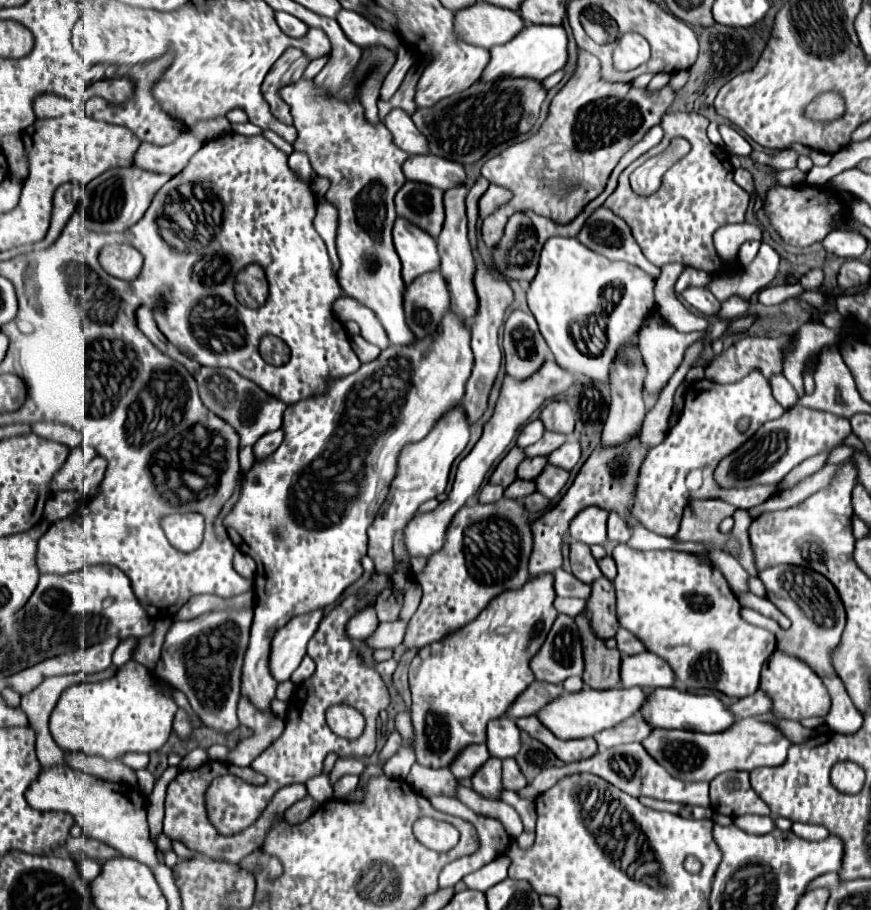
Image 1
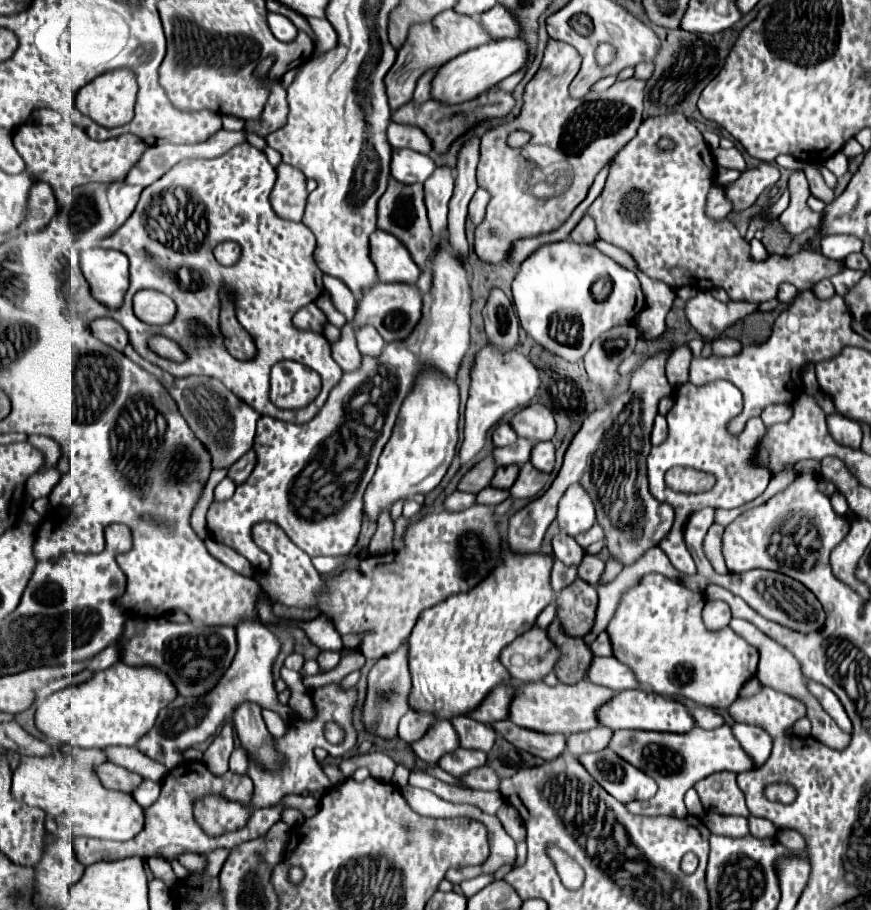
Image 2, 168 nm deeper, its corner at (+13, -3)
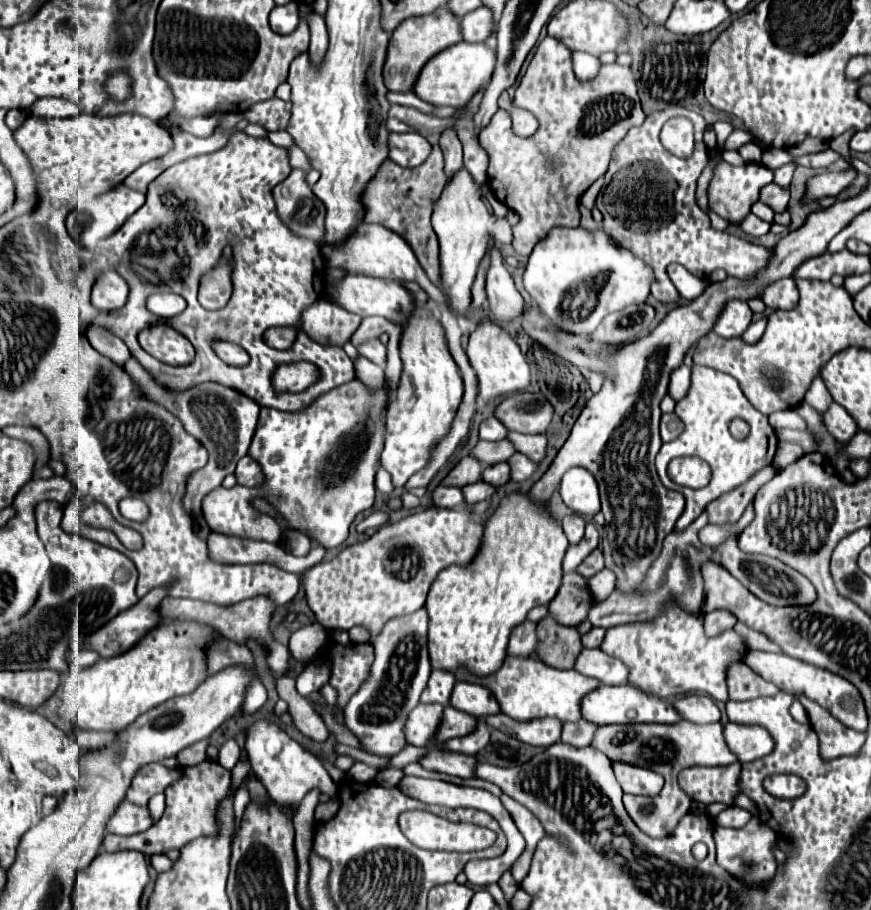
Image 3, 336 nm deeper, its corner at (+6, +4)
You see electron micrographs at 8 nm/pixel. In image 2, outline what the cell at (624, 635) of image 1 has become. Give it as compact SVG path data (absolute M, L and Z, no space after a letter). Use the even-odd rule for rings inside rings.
M600 632L598 638L590 644L590 650L594 652L594 656L612 656L612 644L610 644L610 636L608 632Z

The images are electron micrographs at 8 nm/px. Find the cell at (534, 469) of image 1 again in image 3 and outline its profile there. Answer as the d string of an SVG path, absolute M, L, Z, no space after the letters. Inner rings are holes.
M497 463L493 467L487 467L483 471L483 481L487 481L489 485L501 487L509 481L509 465L507 463Z

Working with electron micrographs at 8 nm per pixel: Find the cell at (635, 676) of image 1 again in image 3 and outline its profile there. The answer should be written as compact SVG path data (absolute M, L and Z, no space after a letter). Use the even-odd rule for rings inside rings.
M581 649L573 665L575 671L587 677L595 677L605 685L625 685L627 669L615 657L605 655L601 649Z

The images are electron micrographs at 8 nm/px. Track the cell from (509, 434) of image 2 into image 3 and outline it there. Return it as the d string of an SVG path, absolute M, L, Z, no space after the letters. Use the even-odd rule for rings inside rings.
M495 417L485 419L479 427L479 439L483 439L483 441L501 441L505 437L507 437L505 425L501 425Z

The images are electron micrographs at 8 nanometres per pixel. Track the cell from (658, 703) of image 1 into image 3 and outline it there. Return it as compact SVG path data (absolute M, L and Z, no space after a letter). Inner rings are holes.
M599 685L581 699L581 717L593 725L611 725L611 723L677 723L681 721L679 713L665 699L653 697L635 689L633 685Z

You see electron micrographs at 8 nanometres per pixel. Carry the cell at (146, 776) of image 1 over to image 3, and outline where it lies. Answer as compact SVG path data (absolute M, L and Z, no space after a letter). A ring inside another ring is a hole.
M159 793L157 797L153 797L151 801L149 801L149 815L151 815L151 819L153 819L153 823L157 821L157 819L161 819L161 815L163 815L163 809L165 809L165 797L163 797L163 793Z

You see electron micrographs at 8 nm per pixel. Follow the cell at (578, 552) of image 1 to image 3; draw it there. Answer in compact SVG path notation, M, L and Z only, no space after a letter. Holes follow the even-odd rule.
M577 513L567 515L567 517L563 517L561 523L563 523L563 531L565 531L569 543L579 543L583 539L583 529L585 529L587 521L581 515L577 515Z

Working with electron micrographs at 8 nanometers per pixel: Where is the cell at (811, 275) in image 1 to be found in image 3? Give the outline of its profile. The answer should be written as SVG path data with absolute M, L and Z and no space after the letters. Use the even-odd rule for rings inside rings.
M779 279L779 281L771 283L763 291L761 301L769 309L793 309L799 301L799 291L795 287L795 281L793 279Z

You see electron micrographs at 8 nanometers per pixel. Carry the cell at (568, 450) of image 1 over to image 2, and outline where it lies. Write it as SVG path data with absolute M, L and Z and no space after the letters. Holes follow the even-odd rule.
M538 442L534 446L530 462L542 472L552 472L554 464L556 464L556 448L554 448L554 444L552 442Z

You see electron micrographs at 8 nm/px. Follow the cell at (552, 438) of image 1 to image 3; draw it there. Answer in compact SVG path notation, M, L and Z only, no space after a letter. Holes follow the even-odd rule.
M503 439L503 441L479 441L471 449L471 457L475 457L483 465L495 465L501 461L507 461L515 453L513 445Z

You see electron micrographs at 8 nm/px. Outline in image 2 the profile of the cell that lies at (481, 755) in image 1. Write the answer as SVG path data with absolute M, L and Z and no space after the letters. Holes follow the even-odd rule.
M438 722L430 728L430 736L422 736L412 744L412 748L422 762L426 762L428 766L438 766L438 760L442 756L452 754L460 748L460 740L450 722Z

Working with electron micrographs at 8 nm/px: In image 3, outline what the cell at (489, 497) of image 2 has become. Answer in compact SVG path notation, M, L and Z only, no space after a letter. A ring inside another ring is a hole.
M477 481L473 485L465 485L461 491L463 491L463 497L465 497L465 503L467 505L475 505L479 501L489 499L495 493L495 487L485 483L485 481Z

